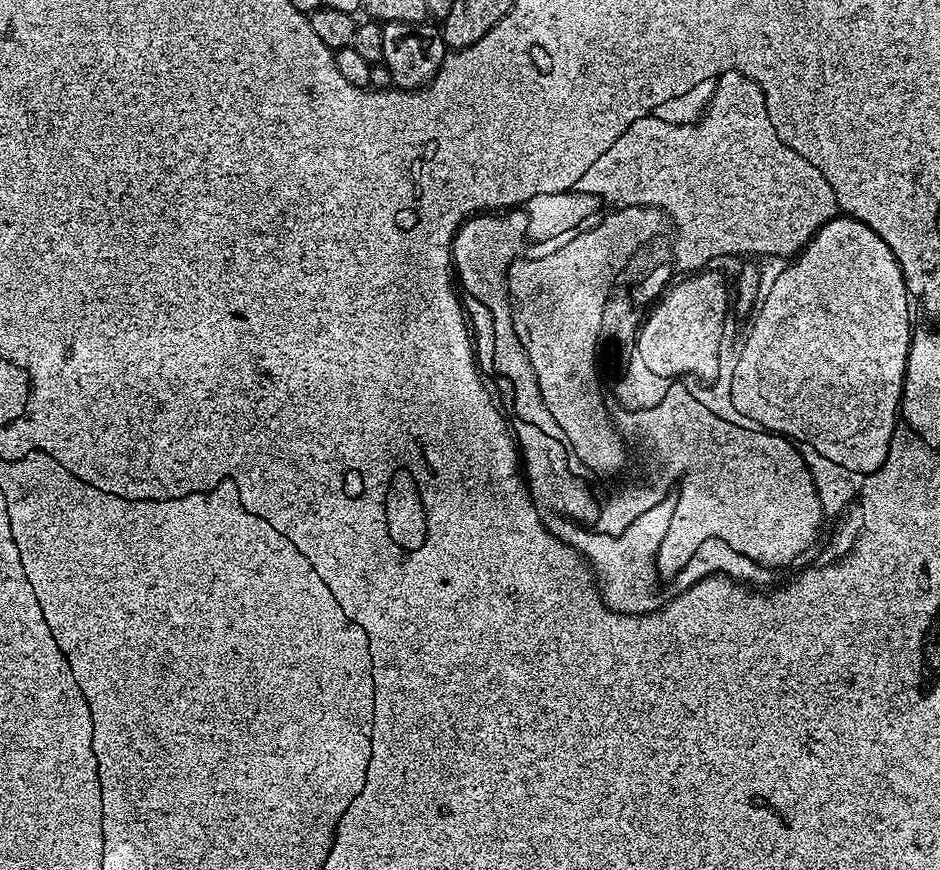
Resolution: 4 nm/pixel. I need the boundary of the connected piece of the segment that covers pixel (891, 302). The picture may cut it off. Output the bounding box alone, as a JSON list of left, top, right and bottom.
[730,214,914,472]

